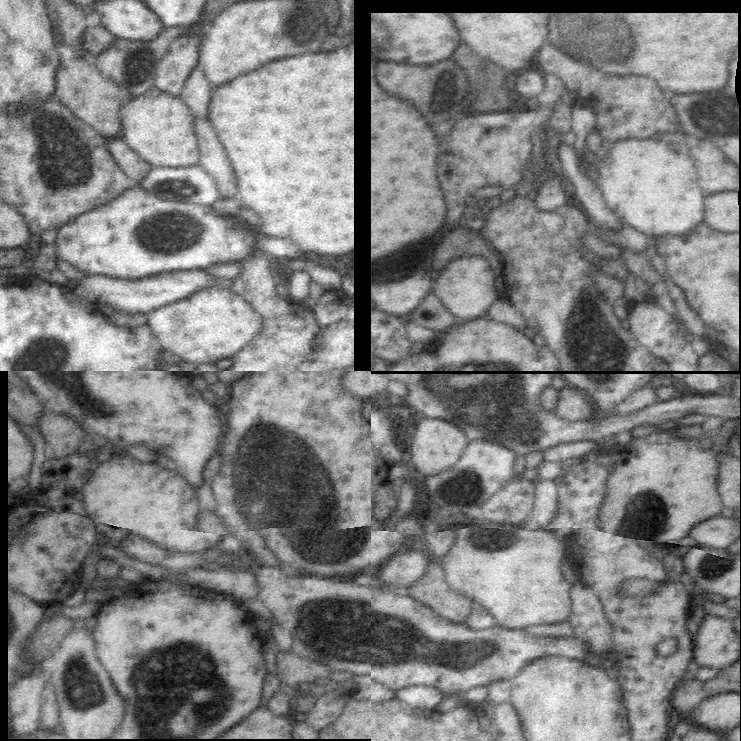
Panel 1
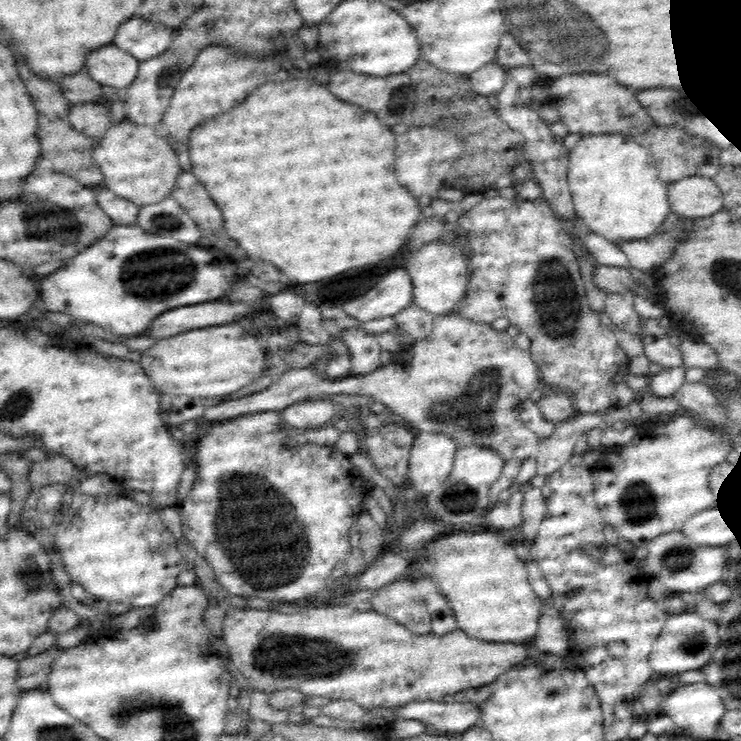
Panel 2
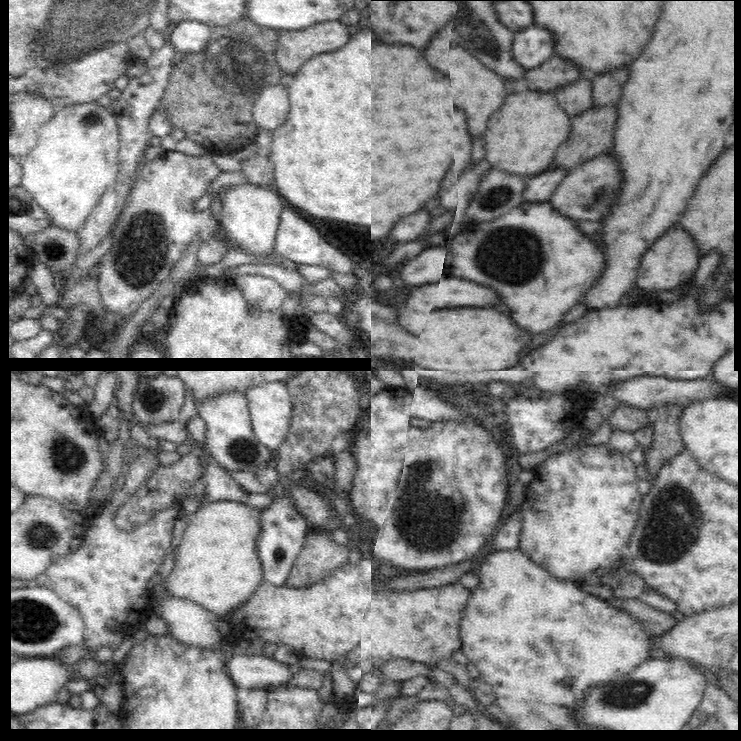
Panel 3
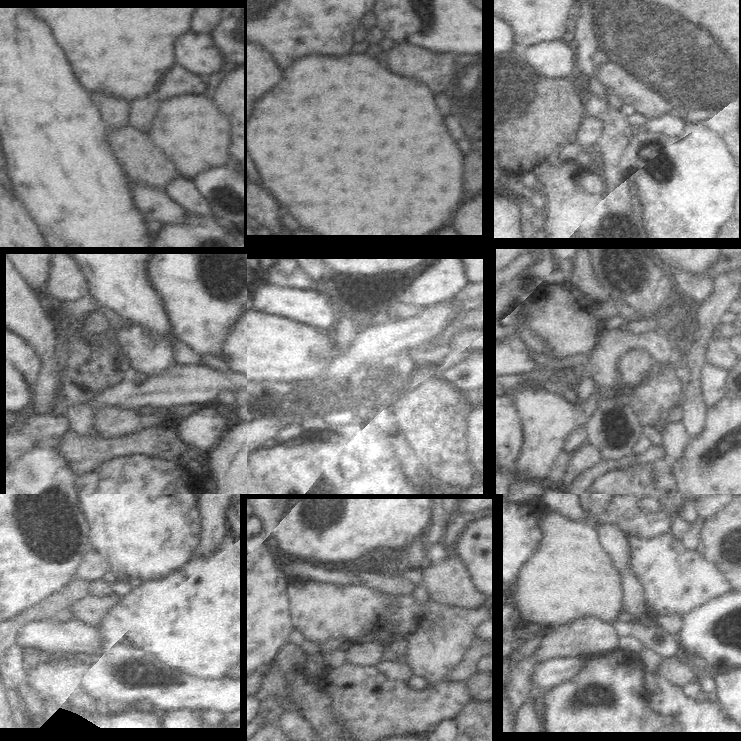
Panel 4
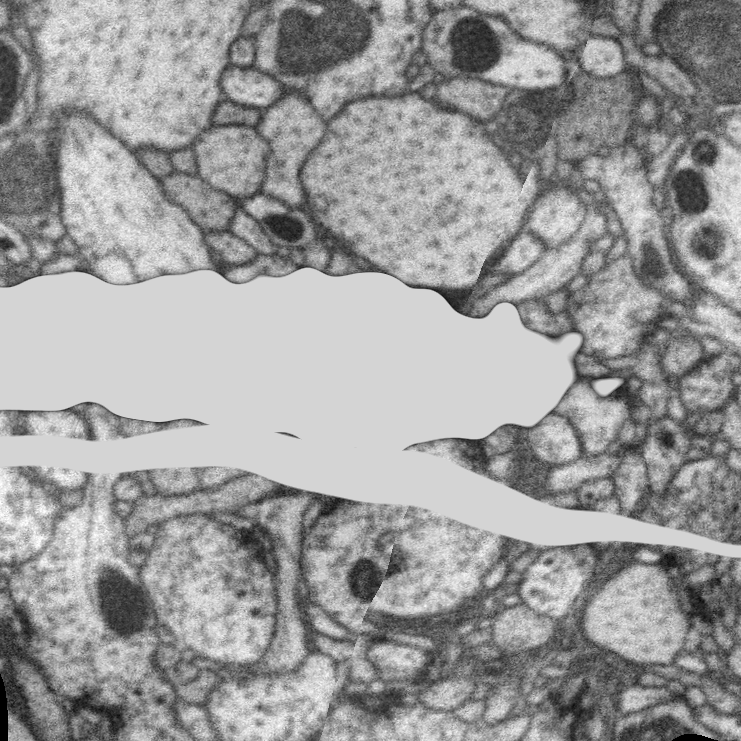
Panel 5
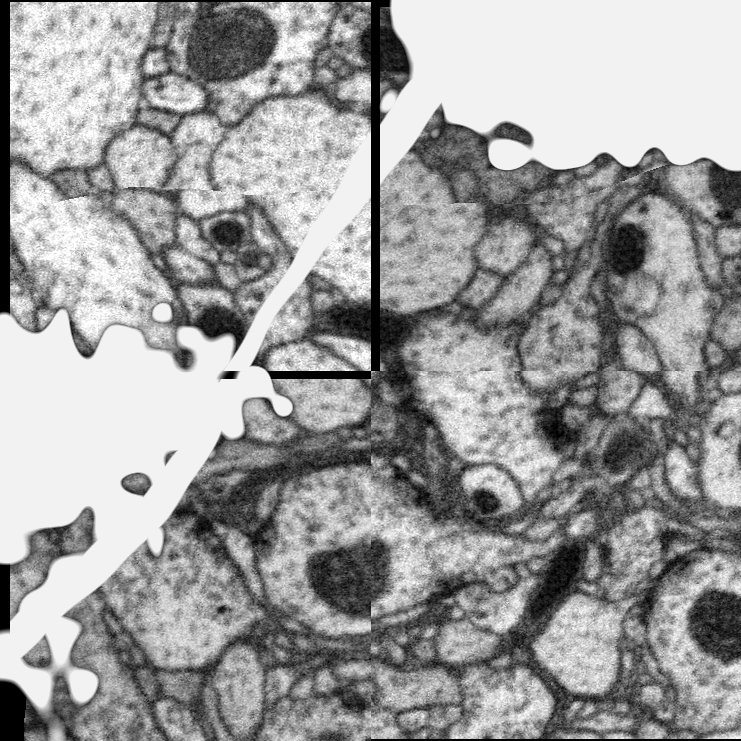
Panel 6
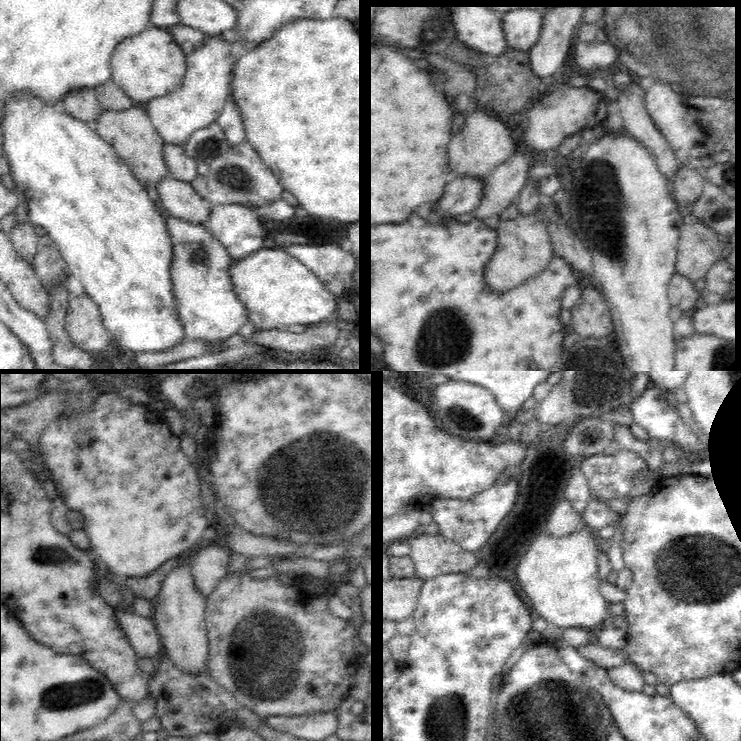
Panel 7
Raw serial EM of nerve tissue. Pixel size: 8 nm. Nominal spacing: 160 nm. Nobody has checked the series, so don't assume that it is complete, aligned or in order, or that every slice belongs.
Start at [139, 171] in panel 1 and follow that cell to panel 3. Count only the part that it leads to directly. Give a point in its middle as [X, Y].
[537, 189]

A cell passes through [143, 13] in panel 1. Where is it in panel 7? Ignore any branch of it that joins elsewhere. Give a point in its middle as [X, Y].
[197, 9]

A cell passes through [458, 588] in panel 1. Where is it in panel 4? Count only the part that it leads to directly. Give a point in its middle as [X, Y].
[571, 575]

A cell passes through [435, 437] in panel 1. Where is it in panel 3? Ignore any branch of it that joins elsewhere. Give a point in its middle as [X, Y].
[269, 406]

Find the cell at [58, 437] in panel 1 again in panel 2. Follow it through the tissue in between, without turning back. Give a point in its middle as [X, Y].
[57, 471]

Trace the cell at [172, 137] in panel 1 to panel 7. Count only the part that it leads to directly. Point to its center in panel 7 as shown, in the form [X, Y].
[146, 66]

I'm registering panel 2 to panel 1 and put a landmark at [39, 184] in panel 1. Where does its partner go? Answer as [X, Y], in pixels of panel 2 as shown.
[15, 233]

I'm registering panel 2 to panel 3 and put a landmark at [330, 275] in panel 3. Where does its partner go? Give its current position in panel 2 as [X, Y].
[370, 323]

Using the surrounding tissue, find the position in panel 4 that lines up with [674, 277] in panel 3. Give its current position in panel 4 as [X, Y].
[50, 280]

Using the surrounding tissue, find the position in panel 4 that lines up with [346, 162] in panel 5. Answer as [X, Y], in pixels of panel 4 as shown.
[296, 119]

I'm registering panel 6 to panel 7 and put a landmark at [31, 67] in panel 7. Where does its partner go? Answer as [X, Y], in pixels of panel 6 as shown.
[29, 165]

